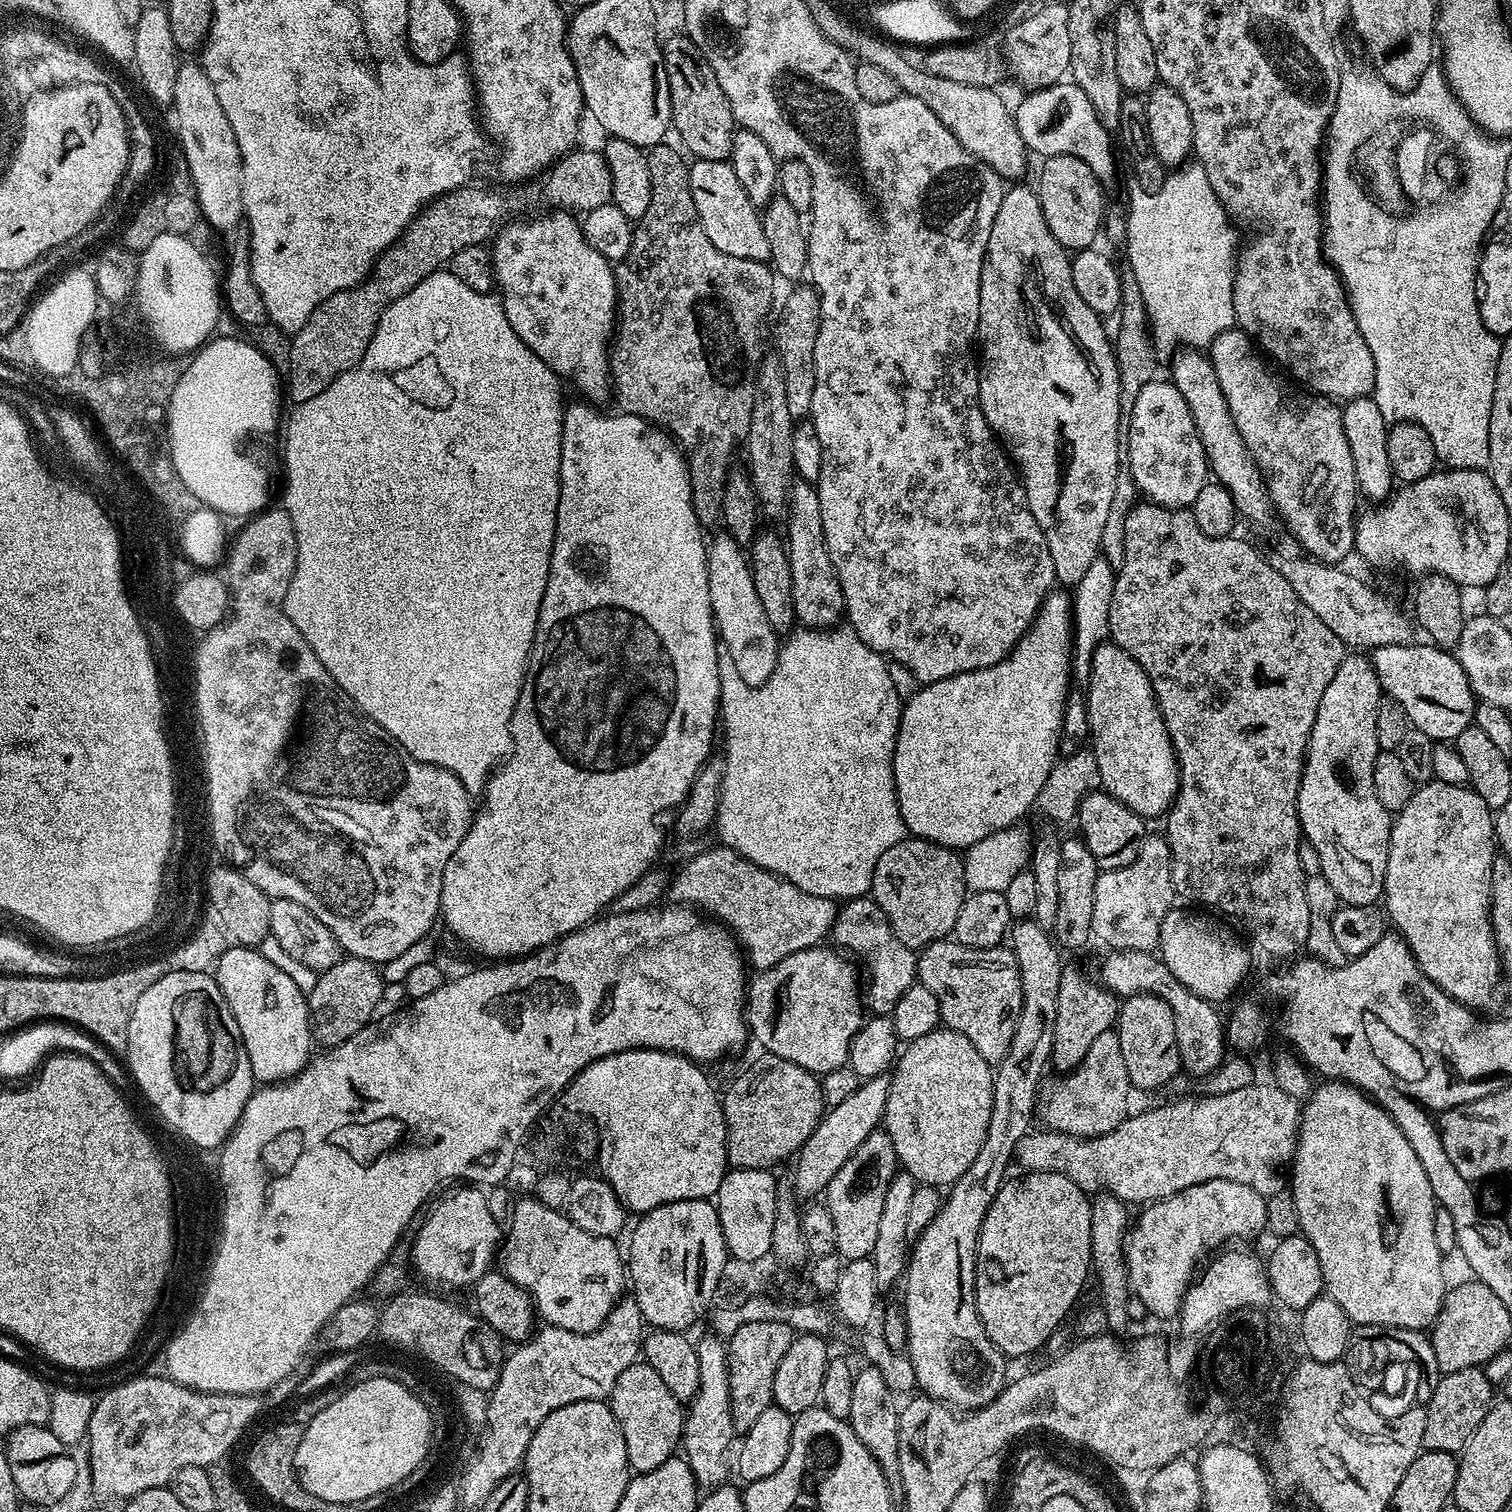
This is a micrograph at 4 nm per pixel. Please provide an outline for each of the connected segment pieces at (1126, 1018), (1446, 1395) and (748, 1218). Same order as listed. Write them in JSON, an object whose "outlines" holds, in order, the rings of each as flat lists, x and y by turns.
{"outlines":[[[1147,994,1129,996,1119,1005,1114,1025,1117,1038,1122,1042,1122,1059,1126,1062,1126,1074,1130,1078,1133,1089,1148,1092,1151,1088,1160,1088,1168,1084,1176,1075,1181,1075,1180,1051,1176,1045,1174,1034,1174,1014,1170,1014,1170,1006,1162,998]],[[1483,1367,1467,1368,1445,1372,1440,1377,1434,1394,1426,1405,1426,1430,1424,1448,1430,1452,1450,1452,1458,1454,1470,1442,1474,1430,1482,1426,1482,1418,1494,1403,1494,1385,1486,1378]],[[732,1168,724,1173,722,1186,718,1186,714,1203,729,1257,751,1262,771,1253,777,1181,777,1177,771,1176,772,1174,763,1168]]]}

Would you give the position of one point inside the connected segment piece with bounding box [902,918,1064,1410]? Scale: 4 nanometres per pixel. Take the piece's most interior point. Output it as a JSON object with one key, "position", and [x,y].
{"position":[954,1362]}

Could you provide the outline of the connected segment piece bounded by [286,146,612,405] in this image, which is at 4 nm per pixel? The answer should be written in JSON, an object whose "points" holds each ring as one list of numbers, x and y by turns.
{"points":[[583,146,567,152,565,156,555,160,535,178,529,179,527,183,520,182,515,186,504,186,508,187,504,189,472,187,455,188,454,191,436,200,431,200,408,223,408,229,376,259,375,264,372,265,372,271,363,282,326,298,311,312,302,329,291,335,290,358,286,362,286,373,288,372,286,394,287,397,289,394,291,403,297,405,309,401,315,395,320,394,334,378,359,364,373,336,373,330,381,320,381,314,398,298,402,298,402,294,414,290,414,286,418,286,422,278,426,278,432,272,441,271,452,256,458,254,459,251,476,245,487,245,505,224,527,213,524,212,527,208,563,210,573,214,583,214,609,203,612,199,612,179,608,163,604,161,599,151,591,152,590,149,583,148]]}

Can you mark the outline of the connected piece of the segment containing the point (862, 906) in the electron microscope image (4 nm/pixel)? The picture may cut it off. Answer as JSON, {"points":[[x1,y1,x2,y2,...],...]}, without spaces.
{"points":[[857,896,856,899,843,901,839,905,830,940,837,949,851,954,857,961,865,960,868,963,866,1008,869,1013,877,1016,891,1014,894,1006,898,1006,898,998,902,998,902,994,906,994,906,990,917,983,917,953,898,942,886,914,868,896]]}

